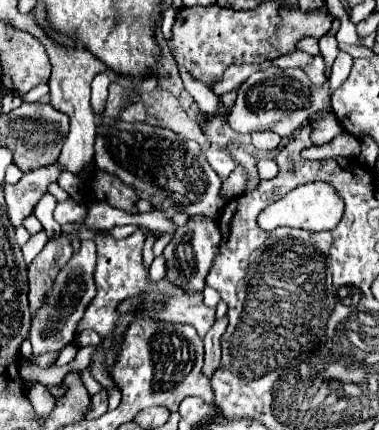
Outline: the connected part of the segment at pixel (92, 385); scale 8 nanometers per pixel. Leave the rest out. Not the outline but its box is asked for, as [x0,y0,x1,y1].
[78,369,102,395]

